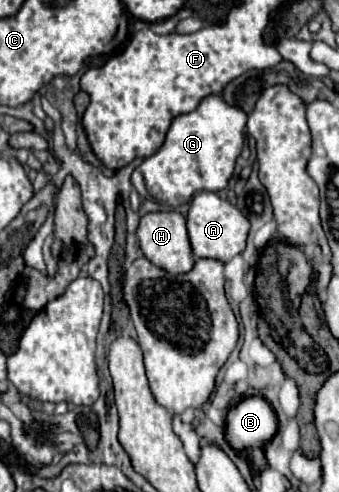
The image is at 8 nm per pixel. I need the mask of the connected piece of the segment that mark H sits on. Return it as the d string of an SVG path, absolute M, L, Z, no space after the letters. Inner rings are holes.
M158 211L158 213L144 215L136 235L138 235L138 243L144 257L148 257L154 265L170 273L188 273L194 267L194 253L188 239L186 219L178 211Z

